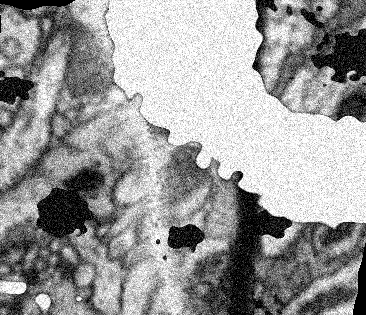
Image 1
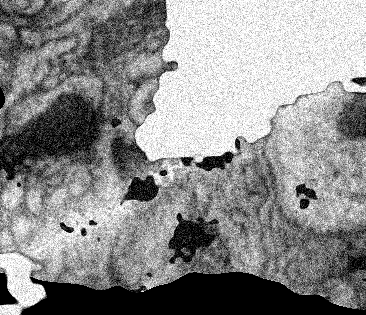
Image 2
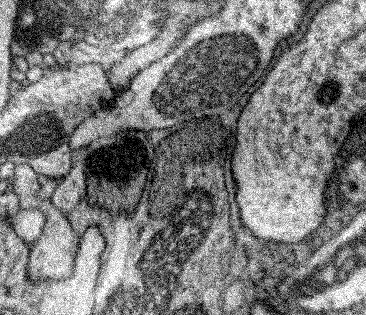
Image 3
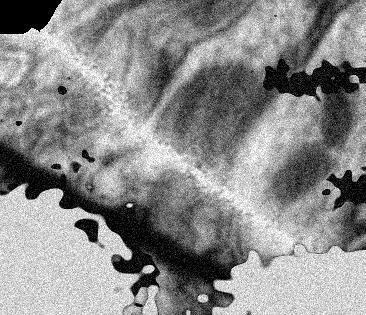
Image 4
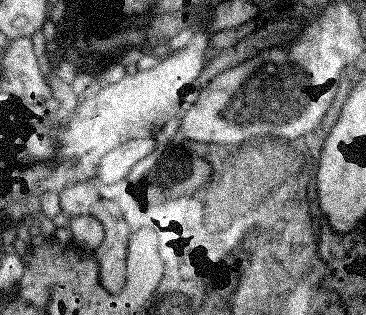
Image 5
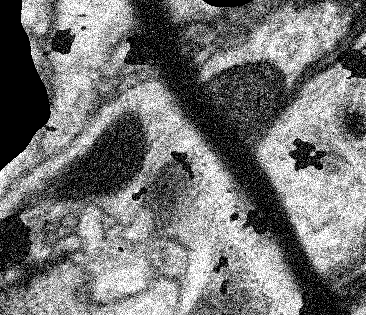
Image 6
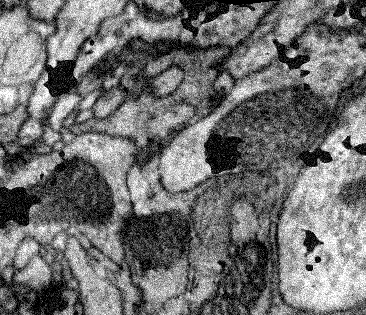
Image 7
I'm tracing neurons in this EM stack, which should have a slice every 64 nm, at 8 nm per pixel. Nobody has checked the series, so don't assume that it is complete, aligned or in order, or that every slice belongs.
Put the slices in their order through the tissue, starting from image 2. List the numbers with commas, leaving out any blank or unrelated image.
2, 4, 7, 6, 3, 1, 5

